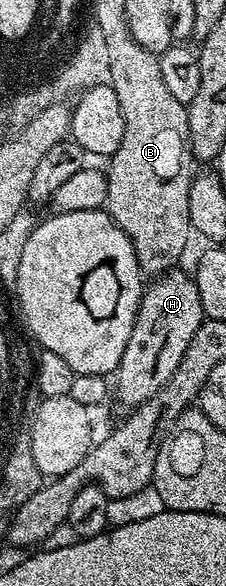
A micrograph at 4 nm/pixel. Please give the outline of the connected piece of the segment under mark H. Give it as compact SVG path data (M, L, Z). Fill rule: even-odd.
M173 270L165 272L163 276L155 277L155 279L149 283L152 284L149 288L147 285L147 287L143 289L140 297L140 308L136 312L136 321L130 330L130 342L126 342L126 350L122 350L122 358L118 362L114 373L114 379L116 379L116 384L114 380L114 396L117 396L117 398L125 404L125 409L131 410L137 408L140 404L145 404L155 392L162 390L162 386L166 386L166 382L170 382L170 374L174 374L174 370L178 370L178 362L182 362L182 354L186 354L186 346L190 346L190 338L194 338L194 330L198 330L198 326L204 323L206 319L204 311L202 310L202 302L198 298L198 286L196 285L195 279L193 279L189 273L187 276L186 273L180 271L181 270Z

